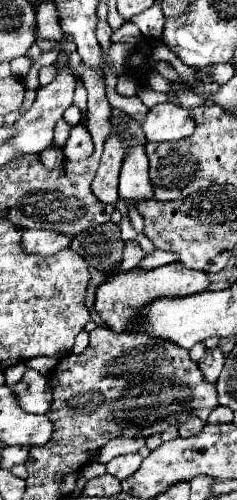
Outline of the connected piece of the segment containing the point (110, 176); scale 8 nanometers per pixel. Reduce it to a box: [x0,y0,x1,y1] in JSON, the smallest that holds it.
[91,133,125,205]

